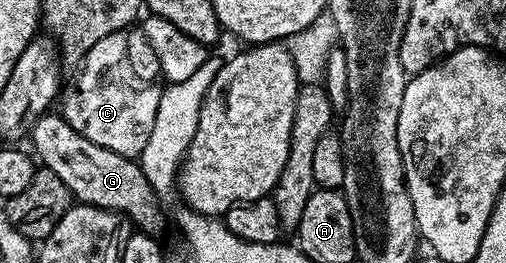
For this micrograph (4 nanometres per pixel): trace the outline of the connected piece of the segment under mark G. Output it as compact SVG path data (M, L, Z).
M52 114L41 115L30 132L37 160L61 178L77 202L123 214L141 234L161 236L166 227L161 200L142 173L139 162L94 144L82 137L61 114Z

